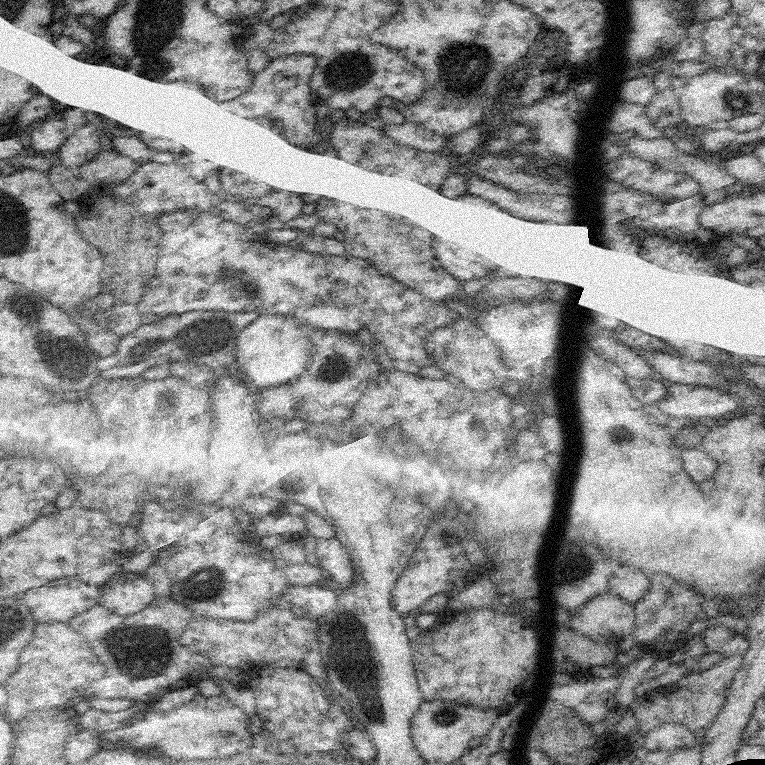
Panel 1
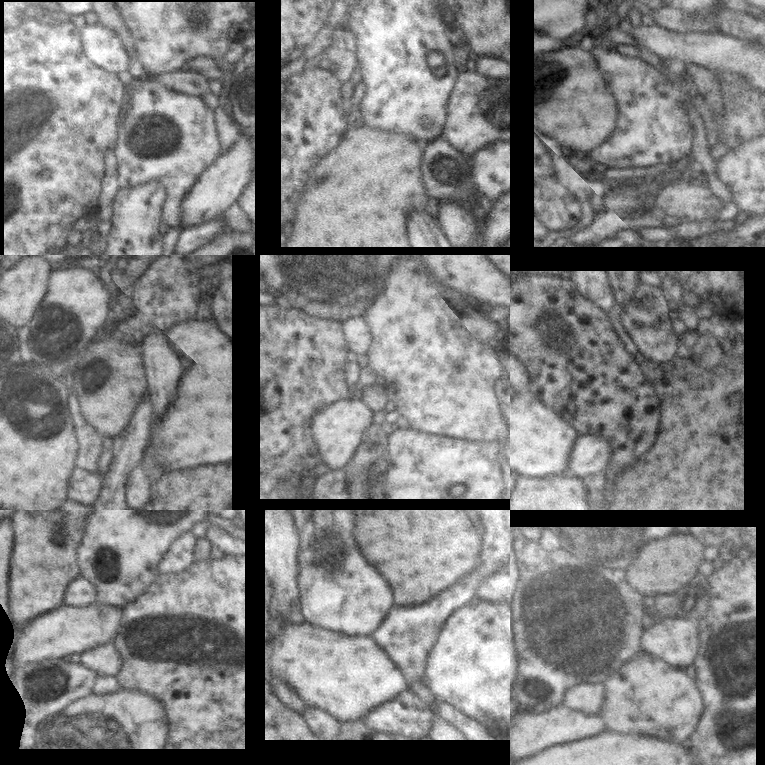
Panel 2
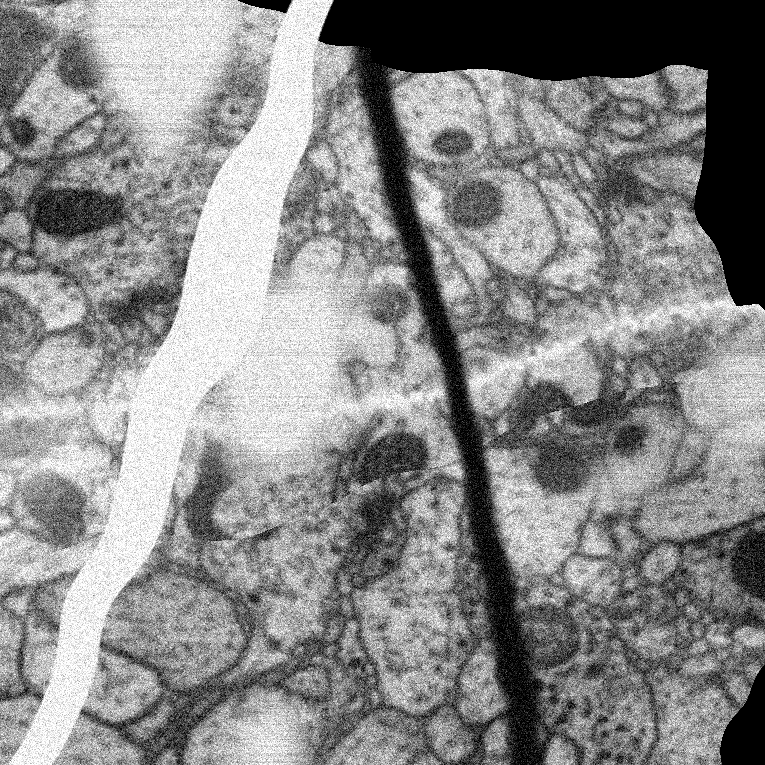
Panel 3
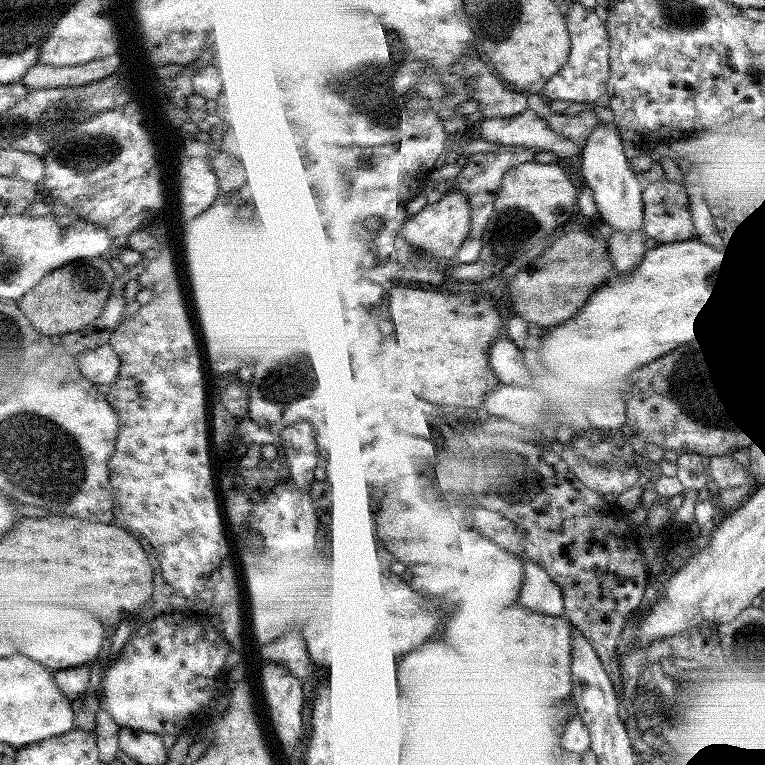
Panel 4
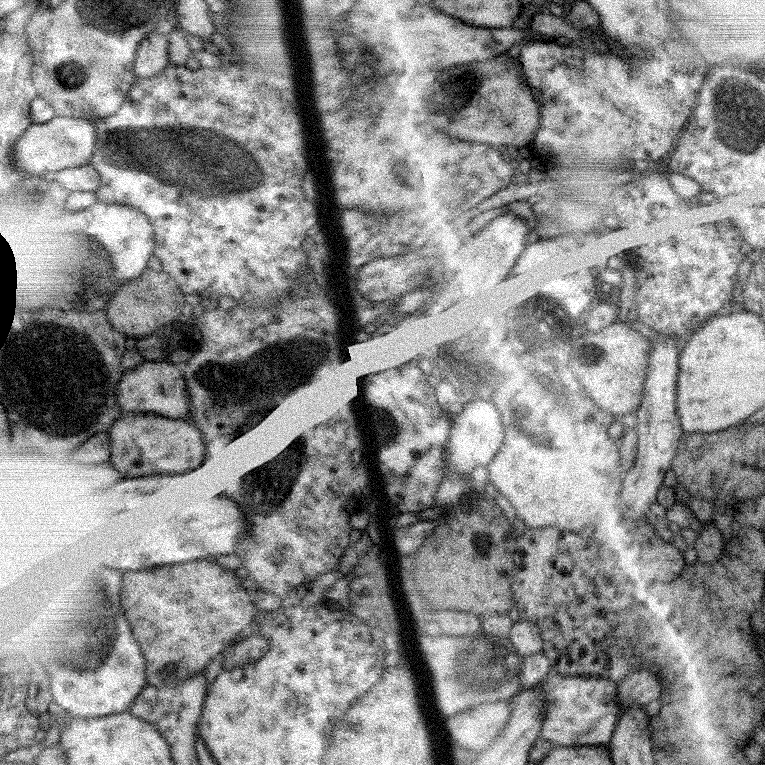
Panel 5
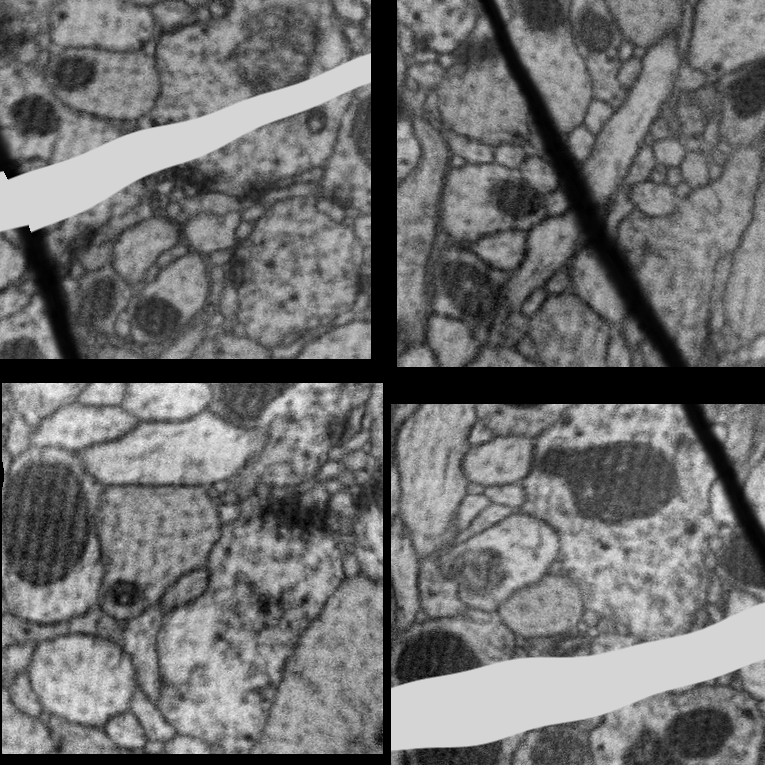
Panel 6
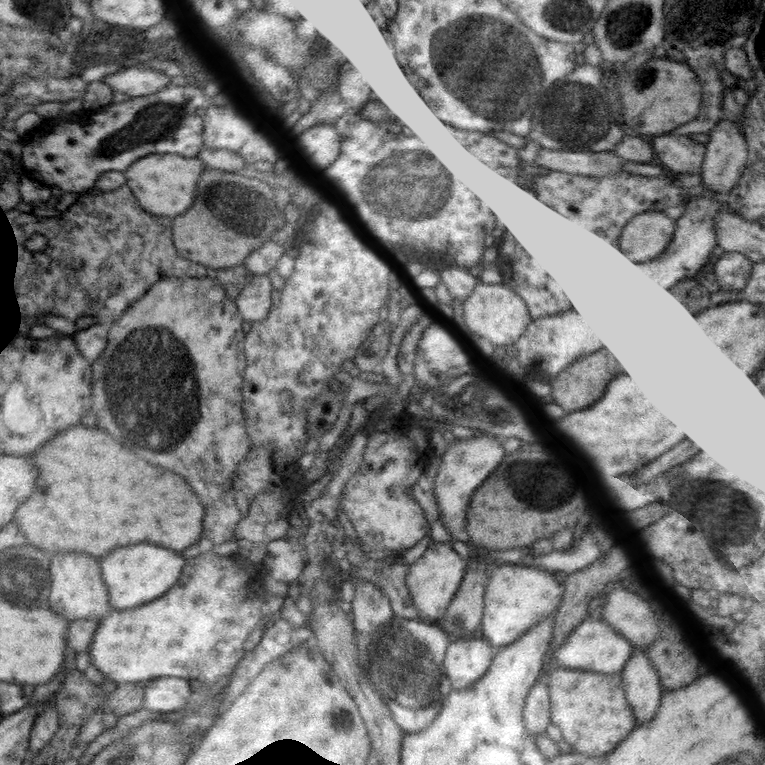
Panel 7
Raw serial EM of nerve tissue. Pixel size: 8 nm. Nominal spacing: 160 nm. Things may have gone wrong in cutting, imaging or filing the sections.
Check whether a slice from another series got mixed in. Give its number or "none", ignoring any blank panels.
1

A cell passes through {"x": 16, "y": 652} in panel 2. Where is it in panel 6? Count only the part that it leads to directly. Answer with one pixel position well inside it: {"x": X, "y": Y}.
{"x": 501, "y": 461}

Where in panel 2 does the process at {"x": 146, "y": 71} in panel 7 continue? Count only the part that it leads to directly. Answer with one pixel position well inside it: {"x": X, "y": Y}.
{"x": 105, "y": 661}

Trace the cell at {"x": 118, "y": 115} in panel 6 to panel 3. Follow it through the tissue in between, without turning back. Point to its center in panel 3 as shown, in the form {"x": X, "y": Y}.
{"x": 506, "y": 215}

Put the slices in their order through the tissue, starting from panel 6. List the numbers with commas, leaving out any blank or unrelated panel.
6, 5, 2, 3, 4, 7

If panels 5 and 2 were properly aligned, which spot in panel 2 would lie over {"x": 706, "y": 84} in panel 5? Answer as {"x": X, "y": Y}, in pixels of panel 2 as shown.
{"x": 764, "y": 92}

